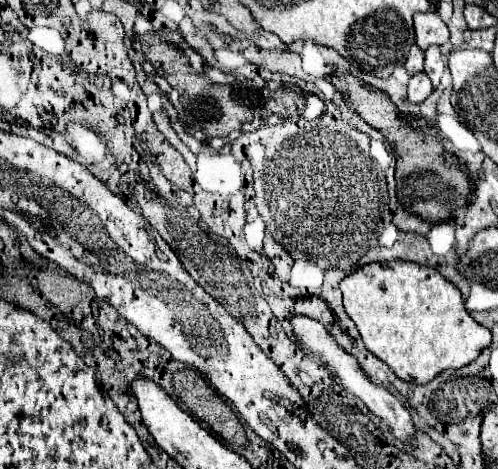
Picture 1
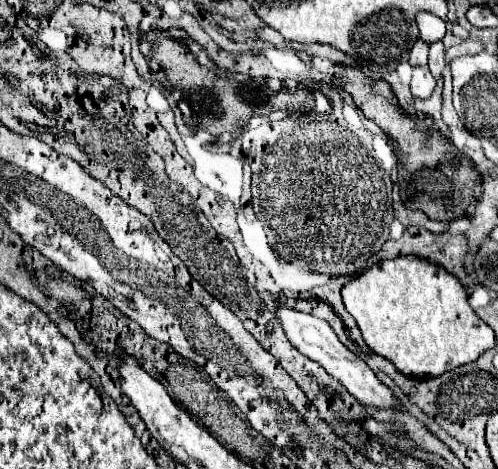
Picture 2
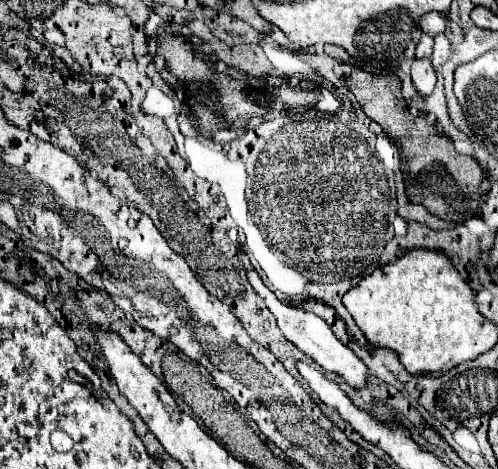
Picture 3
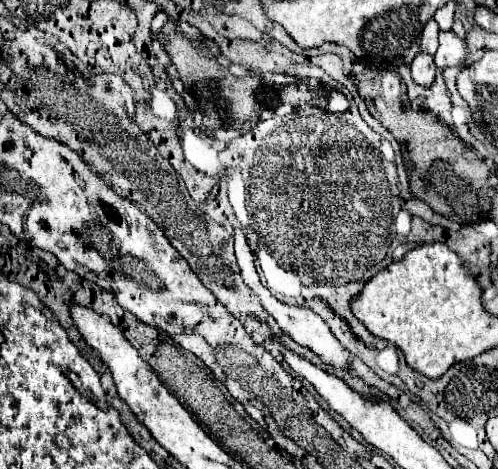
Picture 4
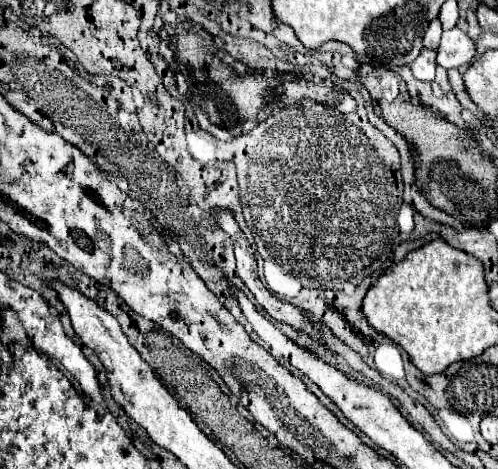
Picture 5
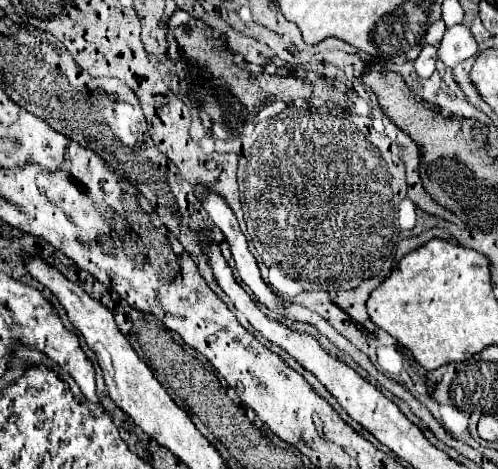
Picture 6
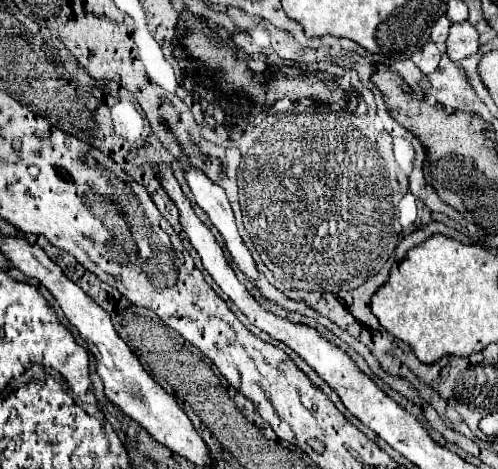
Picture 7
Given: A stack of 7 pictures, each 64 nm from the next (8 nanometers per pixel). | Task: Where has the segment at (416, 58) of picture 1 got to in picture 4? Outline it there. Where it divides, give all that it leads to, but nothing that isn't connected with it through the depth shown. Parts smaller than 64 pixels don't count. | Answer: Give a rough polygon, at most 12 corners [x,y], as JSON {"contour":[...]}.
{"contour":[[430,20],[422,30],[420,50],[436,52],[438,24]]}

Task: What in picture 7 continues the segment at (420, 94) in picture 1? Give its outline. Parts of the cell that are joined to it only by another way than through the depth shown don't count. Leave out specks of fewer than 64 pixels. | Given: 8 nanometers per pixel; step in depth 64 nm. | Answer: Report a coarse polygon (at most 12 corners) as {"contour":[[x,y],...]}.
{"contour":[[426,42],[418,62],[422,74],[432,74],[442,58],[442,46]]}

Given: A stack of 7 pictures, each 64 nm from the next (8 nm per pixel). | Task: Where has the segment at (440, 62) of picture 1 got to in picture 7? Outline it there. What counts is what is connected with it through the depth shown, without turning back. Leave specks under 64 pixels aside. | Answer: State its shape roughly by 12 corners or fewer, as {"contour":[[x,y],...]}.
{"contour":[[470,22],[450,26],[444,54],[452,62],[478,52]]}

